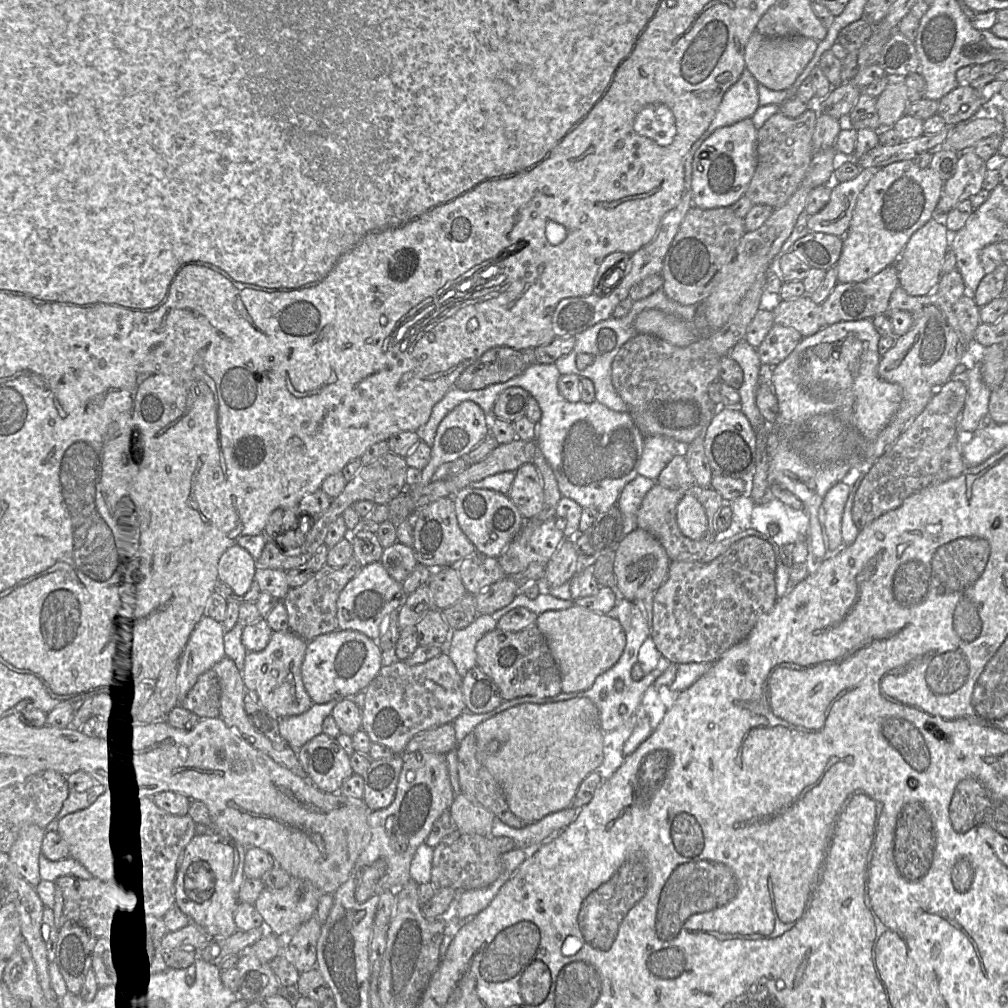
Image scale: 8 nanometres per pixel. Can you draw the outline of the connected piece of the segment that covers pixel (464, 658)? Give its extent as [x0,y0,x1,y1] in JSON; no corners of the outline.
[446,612,506,677]

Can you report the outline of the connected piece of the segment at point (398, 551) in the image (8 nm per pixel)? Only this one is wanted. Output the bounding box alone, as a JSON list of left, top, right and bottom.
[380,542,417,583]

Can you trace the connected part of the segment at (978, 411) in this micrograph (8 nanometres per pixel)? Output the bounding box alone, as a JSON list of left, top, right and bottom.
[958,363,991,431]

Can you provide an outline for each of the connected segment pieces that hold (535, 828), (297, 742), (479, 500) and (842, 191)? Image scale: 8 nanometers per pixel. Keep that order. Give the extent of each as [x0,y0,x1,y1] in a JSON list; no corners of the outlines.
[[491,807,577,848],[278,700,340,750],[453,488,526,558],[809,168,880,237]]

